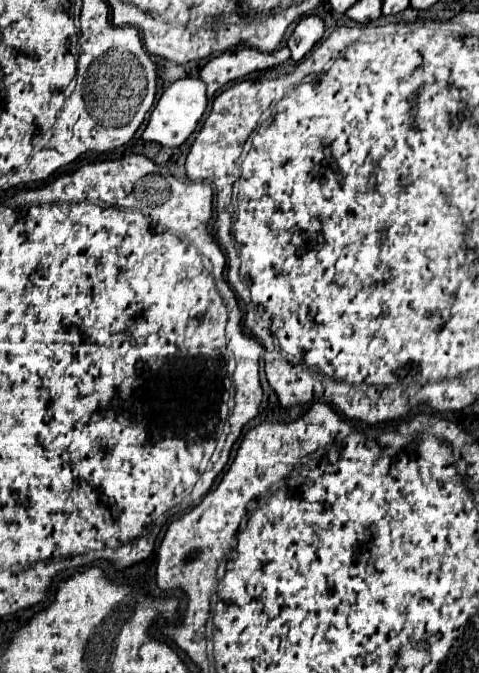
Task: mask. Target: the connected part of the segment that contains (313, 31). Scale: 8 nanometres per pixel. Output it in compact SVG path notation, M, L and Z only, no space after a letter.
M305 16L293 30L291 38L287 40L287 46L291 50L291 60L299 62L301 58L305 58L305 54L309 54L311 48L323 38L323 32L325 26L319 16Z

